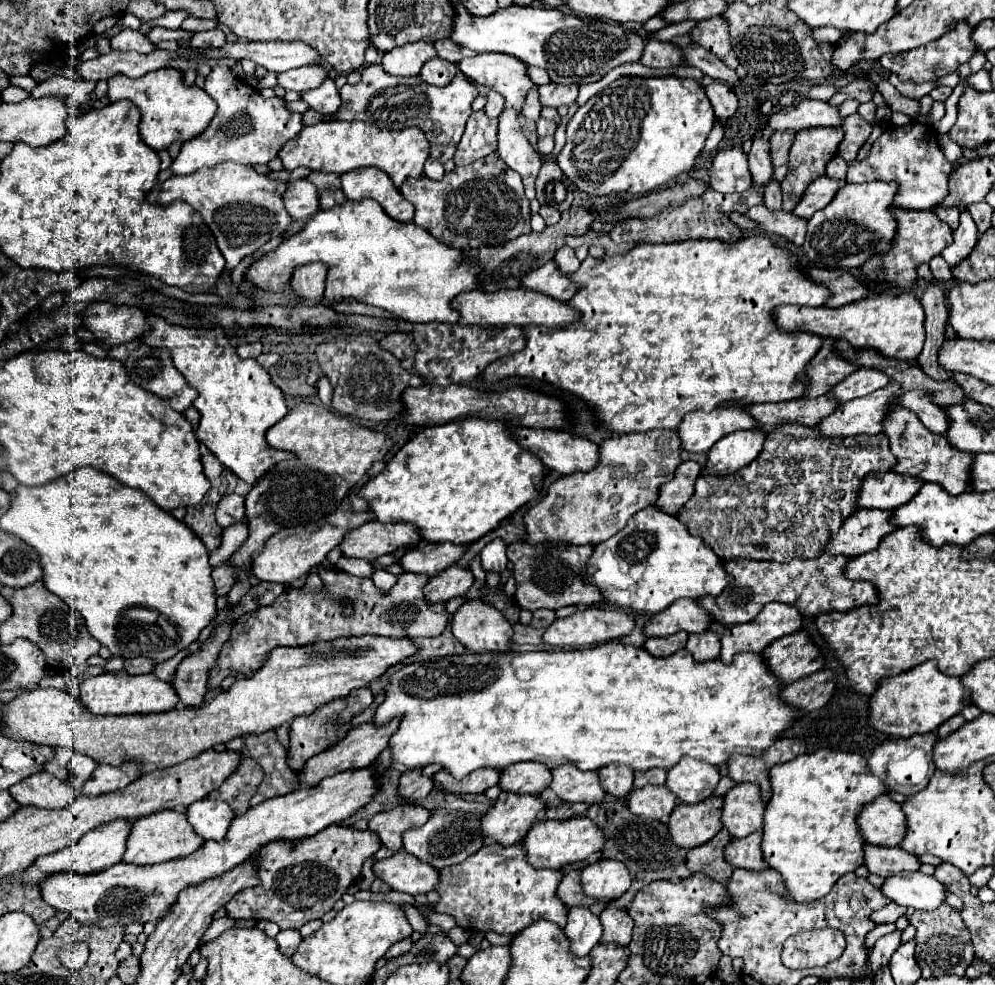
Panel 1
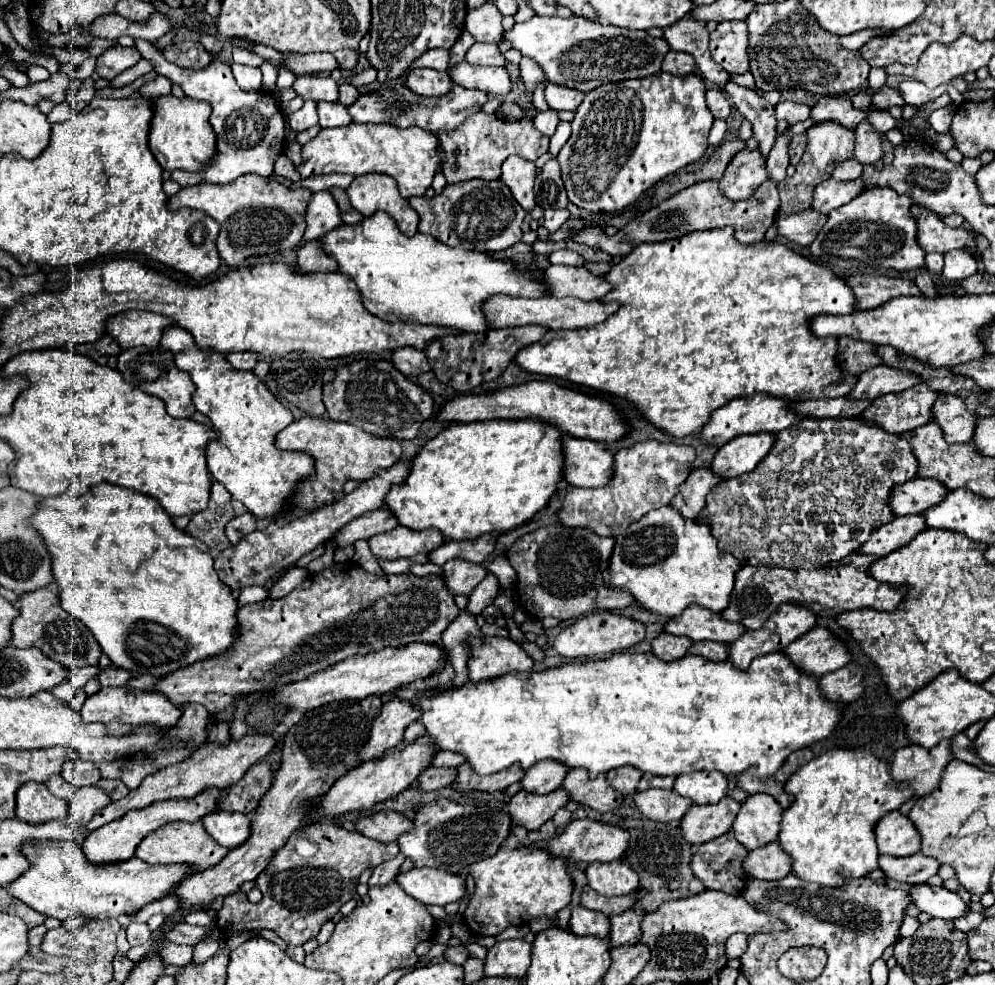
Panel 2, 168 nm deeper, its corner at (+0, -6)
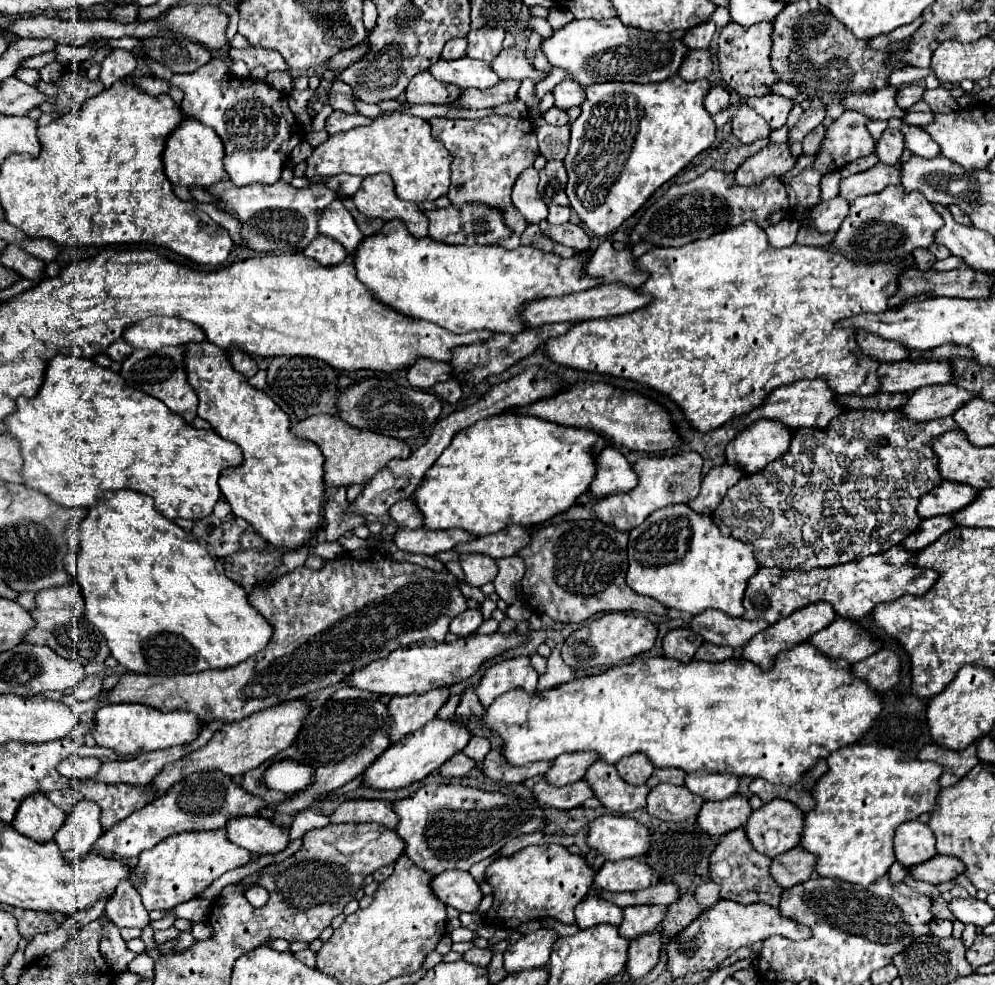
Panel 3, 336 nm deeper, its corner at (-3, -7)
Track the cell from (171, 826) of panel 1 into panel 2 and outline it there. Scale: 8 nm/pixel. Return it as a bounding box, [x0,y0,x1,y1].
[135,821,229,871]

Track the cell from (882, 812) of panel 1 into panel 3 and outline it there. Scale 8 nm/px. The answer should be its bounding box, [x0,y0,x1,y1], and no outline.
[894,820,938,868]

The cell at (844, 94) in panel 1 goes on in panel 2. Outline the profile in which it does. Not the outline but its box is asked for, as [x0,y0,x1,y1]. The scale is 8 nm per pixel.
[871,87,905,109]

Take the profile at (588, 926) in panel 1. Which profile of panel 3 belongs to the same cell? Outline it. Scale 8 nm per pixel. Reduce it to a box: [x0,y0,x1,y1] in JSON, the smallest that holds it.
[576,892,624,930]

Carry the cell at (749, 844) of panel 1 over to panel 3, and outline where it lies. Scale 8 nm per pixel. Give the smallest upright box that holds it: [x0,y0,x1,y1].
[770,846,816,888]

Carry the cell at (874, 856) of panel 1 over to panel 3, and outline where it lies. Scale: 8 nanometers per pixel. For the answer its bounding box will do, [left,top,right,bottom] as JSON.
[910,856,964,884]

